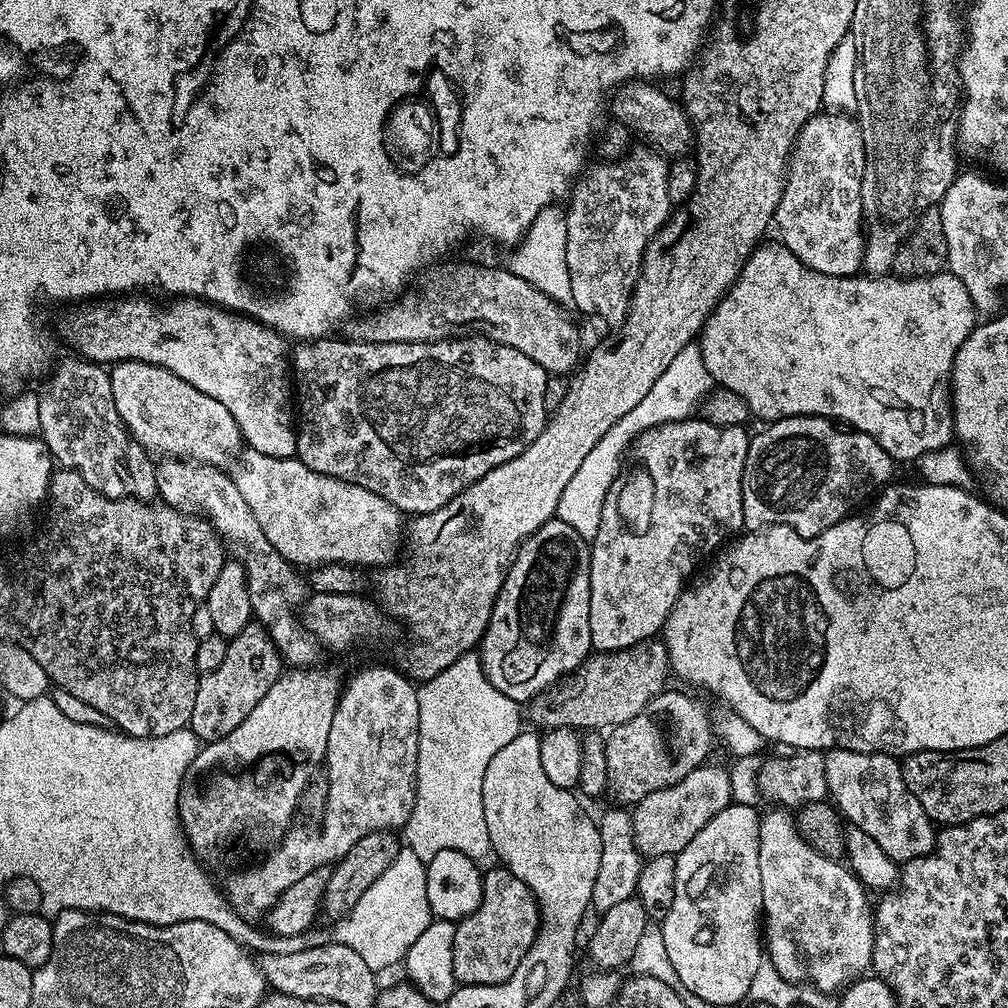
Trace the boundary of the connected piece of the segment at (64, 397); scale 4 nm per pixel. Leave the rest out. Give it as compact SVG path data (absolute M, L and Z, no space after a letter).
M73 359L62 361L56 369L53 367L48 385L44 392L39 393L39 439L44 441L48 453L60 468L69 468L71 472L82 474L85 482L106 498L155 501L158 496L156 464L150 453L129 434L118 414L118 406L114 406L114 390L110 390L109 369L85 359Z

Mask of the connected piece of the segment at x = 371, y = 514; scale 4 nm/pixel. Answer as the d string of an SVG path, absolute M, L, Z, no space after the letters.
M245 447L239 453L235 463L231 465L230 475L234 486L238 486L239 492L242 493L242 498L246 498L246 504L250 506L250 510L254 510L254 518L258 522L258 526L262 526L262 532L266 534L266 538L270 538L270 544L282 554L284 560L291 561L294 566L301 566L300 564L308 564L307 566L319 566L321 564L354 564L357 566L376 564L375 566L387 566L397 559L398 553L396 551L399 548L401 551L402 537L406 532L406 520L399 509L395 508L386 498L382 498L362 486L339 480L333 476L320 476L314 470L310 470L310 466L306 466L299 458L271 457L267 454L259 453L258 450Z

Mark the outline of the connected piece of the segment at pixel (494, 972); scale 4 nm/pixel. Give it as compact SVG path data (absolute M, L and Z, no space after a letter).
M495 866L483 873L481 904L478 910L456 924L453 946L454 974L460 984L501 984L518 970L518 962L530 950L530 946L536 937L536 931L540 928L540 908L536 904L534 894L522 882L522 878L514 878L510 870L503 866Z

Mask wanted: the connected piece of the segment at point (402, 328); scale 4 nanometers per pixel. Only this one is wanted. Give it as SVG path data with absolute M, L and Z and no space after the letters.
M456 264L453 268L444 268L436 276L437 284L428 280L424 284L424 293L403 293L404 300L376 312L373 316L364 316L349 326L348 332L353 341L361 344L385 344L386 342L418 342L425 338L444 338L449 335L444 324L453 324L460 328L463 324L477 324L483 335L489 336L499 344L514 346L522 350L526 358L534 358L549 374L568 374L581 363L580 332L574 321L568 317L563 303L548 297L542 290L526 282L525 278L516 277L507 267L487 268L484 264Z

